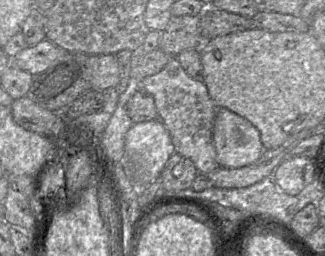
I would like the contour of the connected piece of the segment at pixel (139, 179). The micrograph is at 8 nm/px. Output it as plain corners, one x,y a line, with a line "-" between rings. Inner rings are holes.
159,120
133,123
125,136
122,166
137,187
153,183
175,153
170,134

